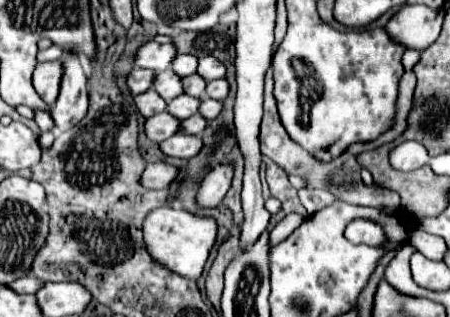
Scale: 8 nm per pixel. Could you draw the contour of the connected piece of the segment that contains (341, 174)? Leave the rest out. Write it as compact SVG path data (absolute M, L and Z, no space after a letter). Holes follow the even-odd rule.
M268 70L266 76L266 88L264 88L264 118L262 118L262 126L260 126L260 144L262 144L262 154L268 156L272 162L276 162L282 170L286 170L288 174L300 176L308 188L326 188L330 190L340 202L346 204L358 204L358 206L372 206L372 208L400 208L400 198L396 196L394 190L390 188L380 188L378 184L366 186L362 184L360 178L360 165L354 158L356 154L353 151L352 144L345 153L340 157L340 160L330 160L330 162L322 162L318 160L314 154L306 152L300 144L296 144L288 132L284 130L284 126L280 124L278 112L276 112L276 100L272 96L272 70ZM348 154L348 156L345 156Z

